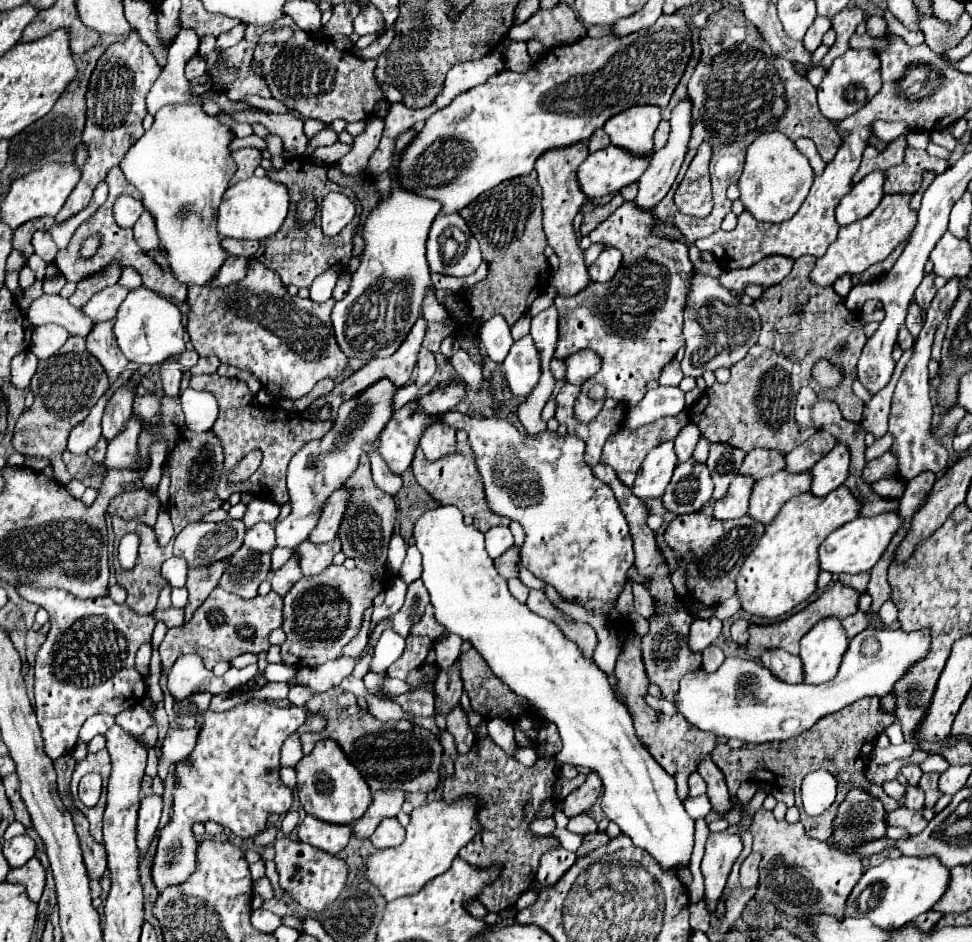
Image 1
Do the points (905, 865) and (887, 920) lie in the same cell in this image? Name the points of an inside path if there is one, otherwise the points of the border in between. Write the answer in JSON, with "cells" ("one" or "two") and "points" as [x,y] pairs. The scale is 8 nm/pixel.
{"cells":"one","points":[[892,892]]}

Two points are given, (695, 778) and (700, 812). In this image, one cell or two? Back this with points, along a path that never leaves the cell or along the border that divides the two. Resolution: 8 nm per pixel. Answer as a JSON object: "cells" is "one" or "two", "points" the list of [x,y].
{"cells":"two","points":[[688,797],[696,798],[696,796],[706,795]]}

